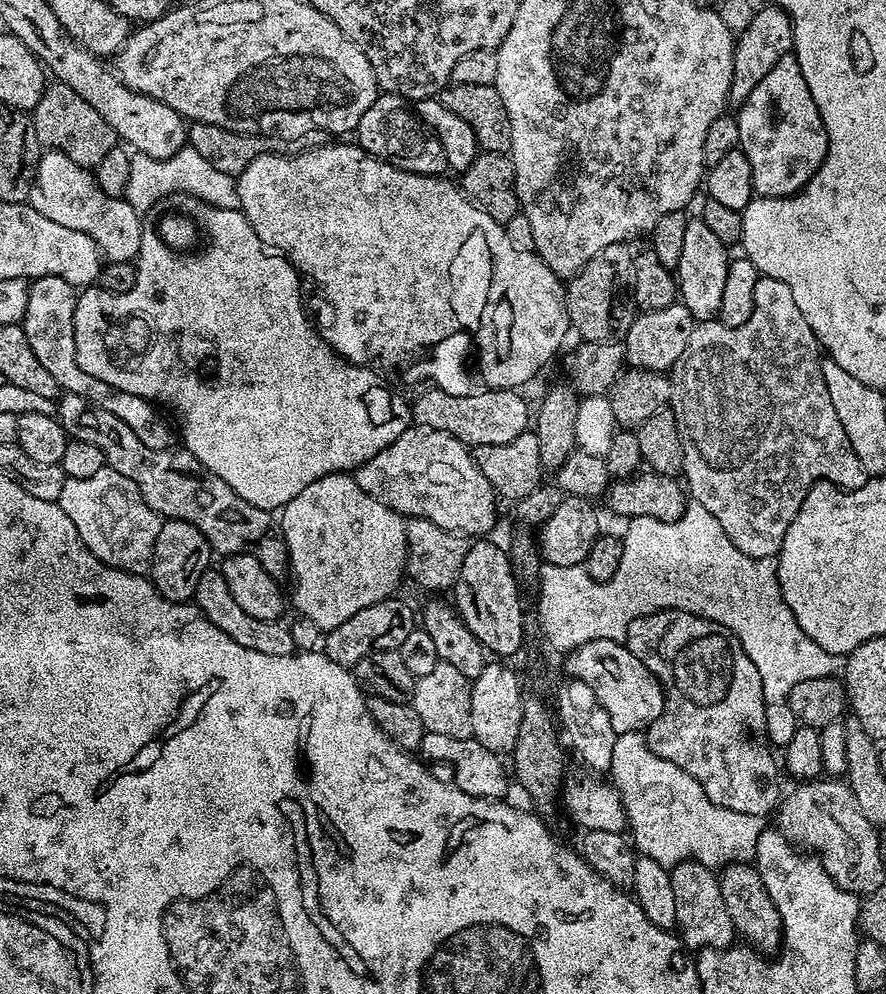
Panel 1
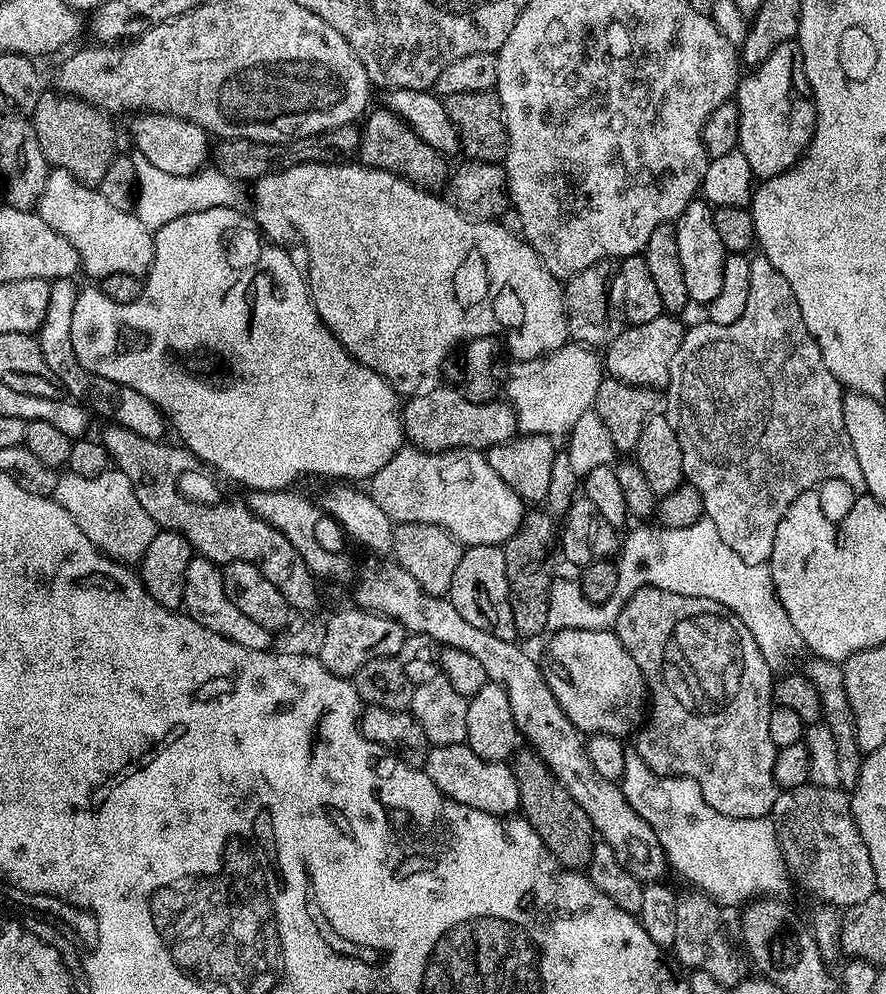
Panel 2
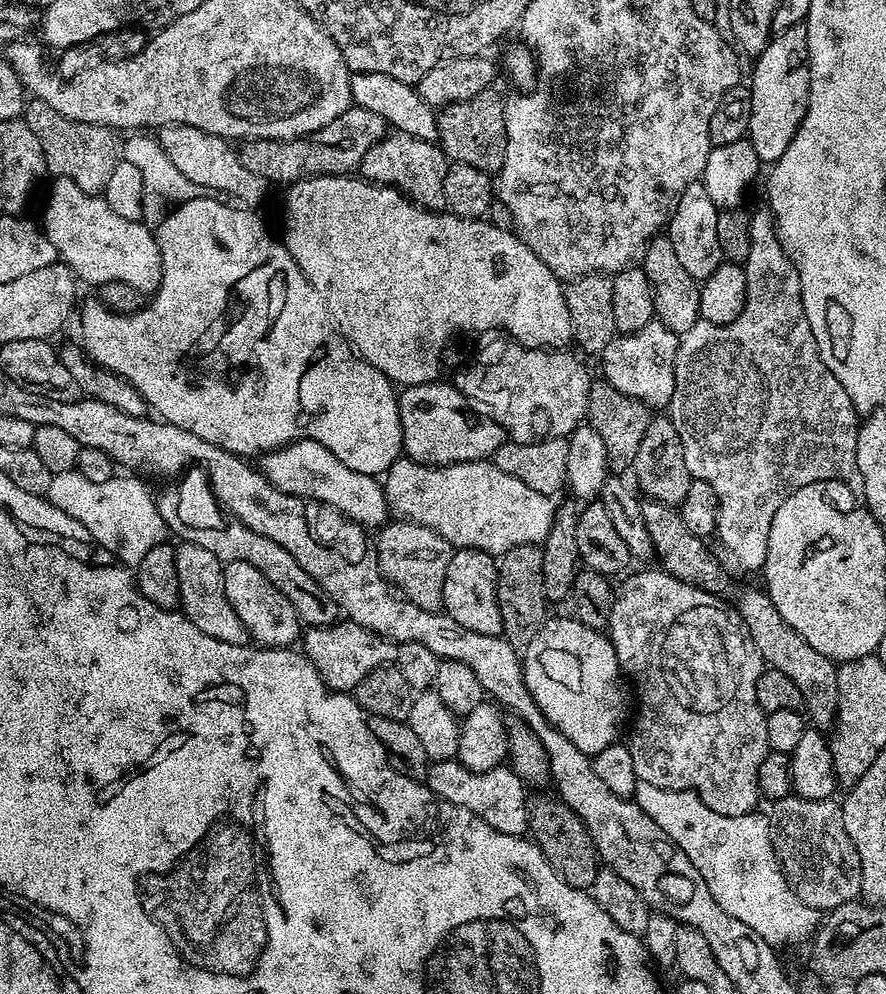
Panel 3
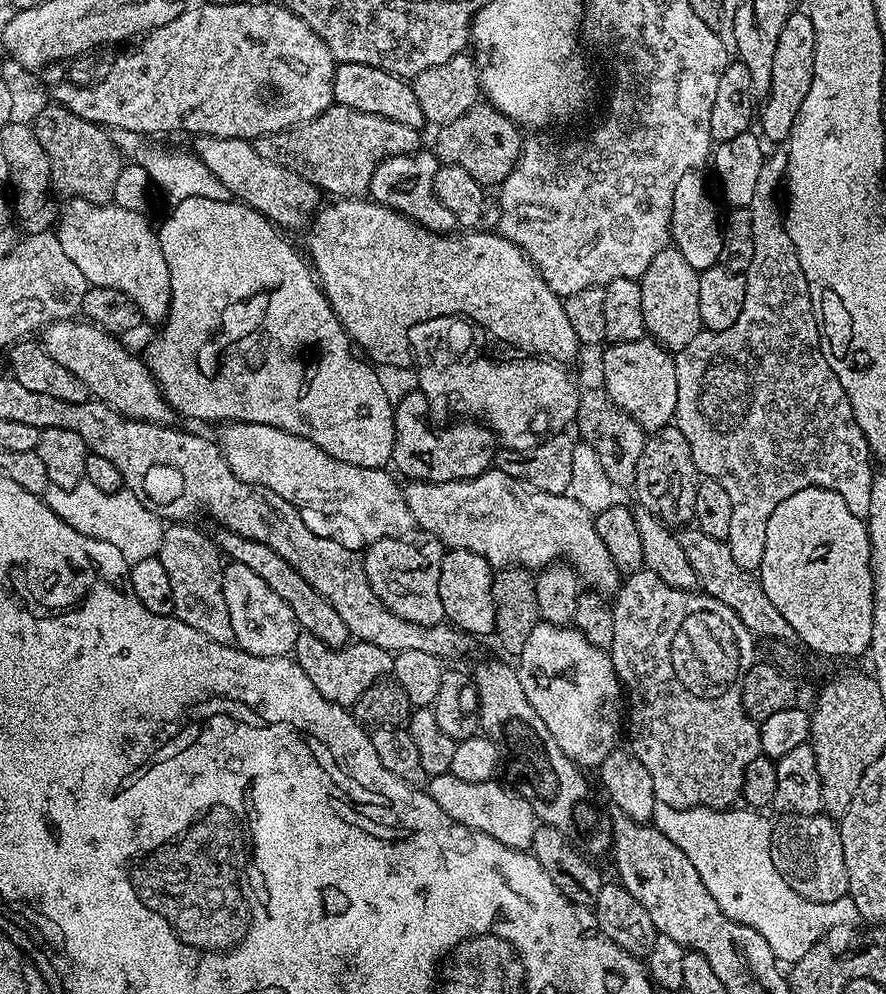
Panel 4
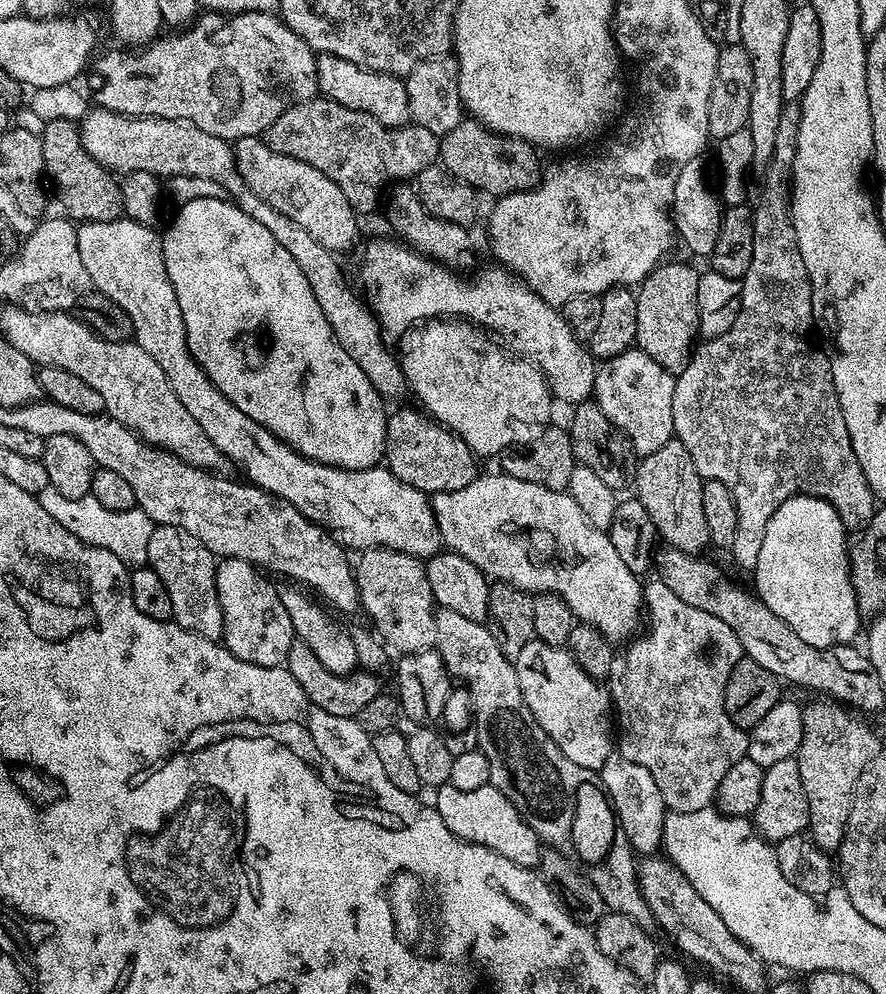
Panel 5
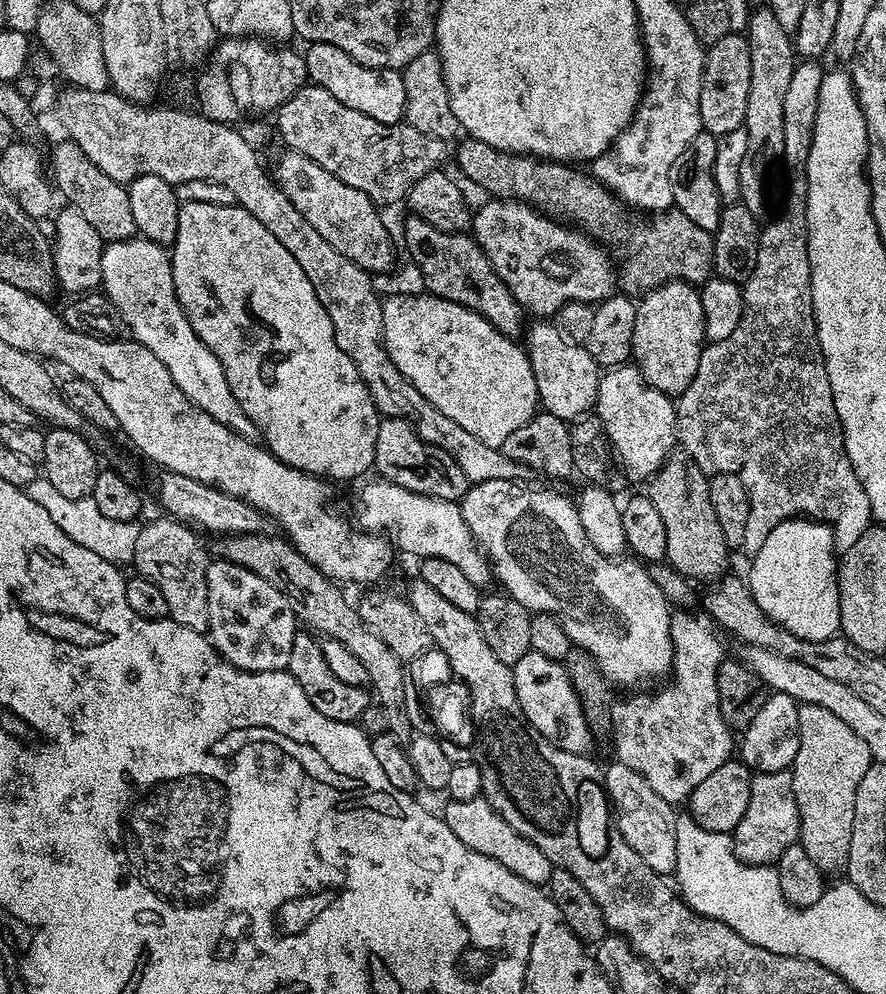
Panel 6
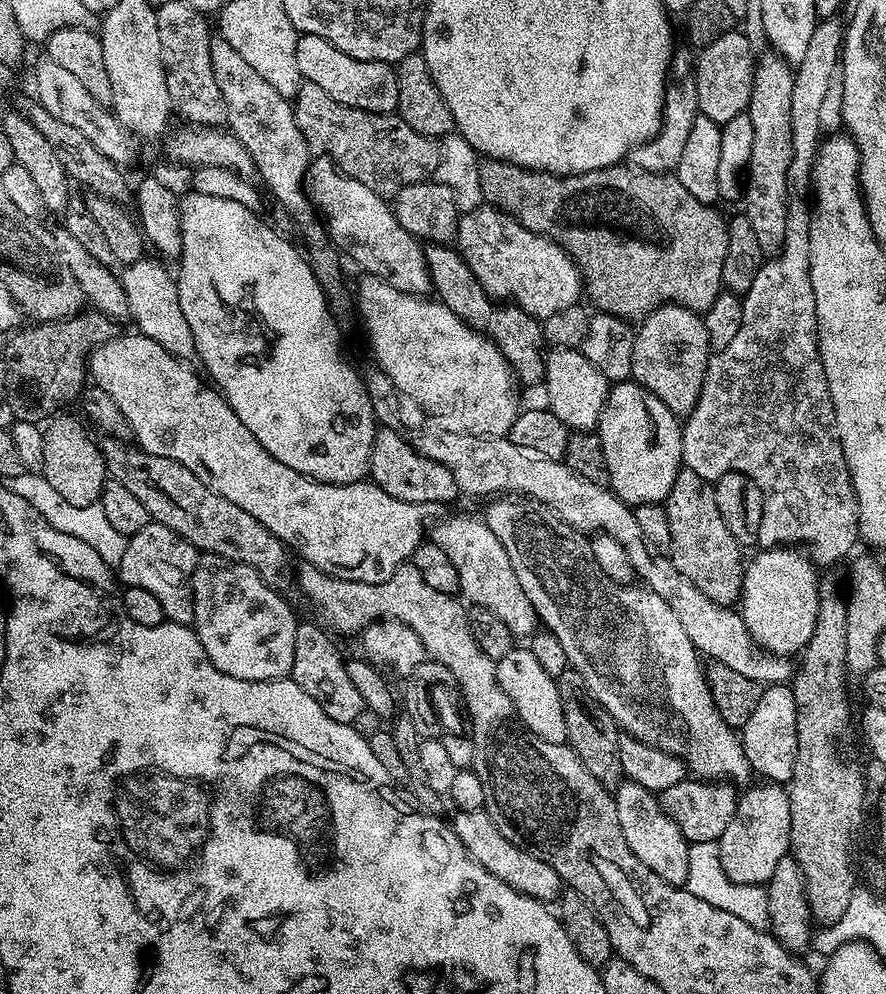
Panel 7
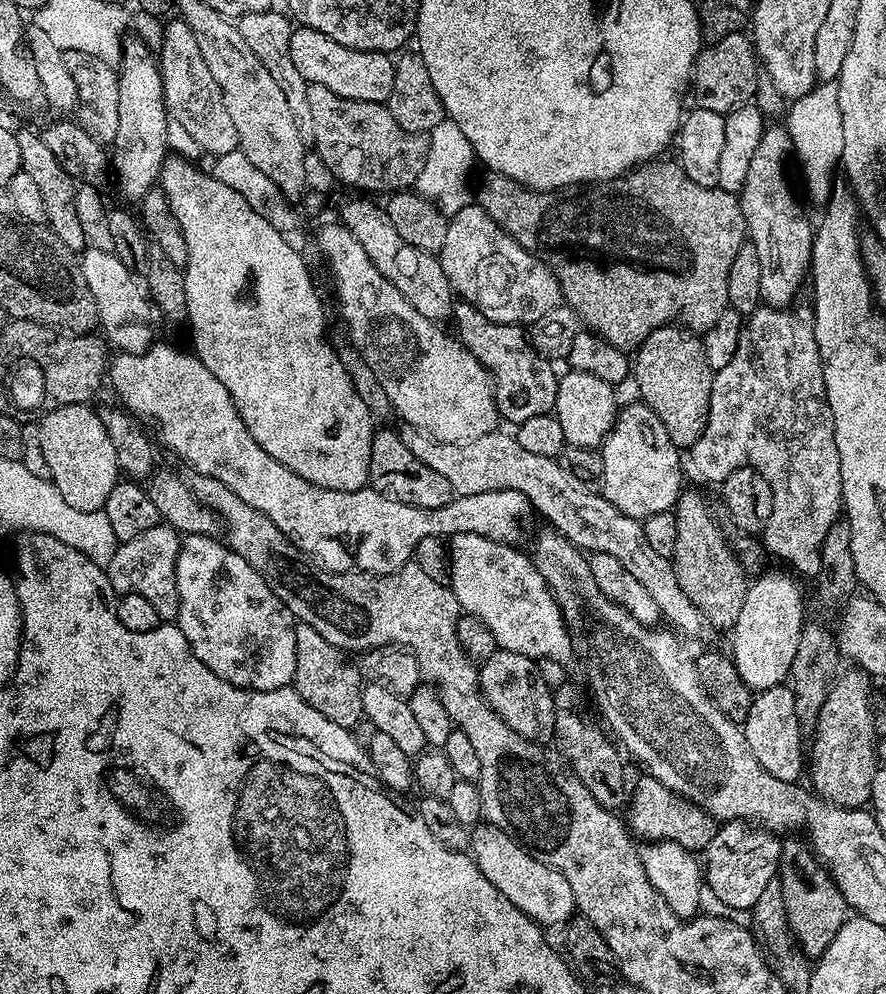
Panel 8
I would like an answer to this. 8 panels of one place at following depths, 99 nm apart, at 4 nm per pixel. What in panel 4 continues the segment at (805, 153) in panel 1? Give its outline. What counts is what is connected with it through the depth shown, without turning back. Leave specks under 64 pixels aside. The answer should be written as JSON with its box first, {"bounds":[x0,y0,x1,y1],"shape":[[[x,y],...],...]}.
{"bounds":[758,10,814,141],"shape":[[[793,10],[782,25],[782,34],[778,34],[778,47],[774,53],[774,78],[770,78],[770,90],[762,100],[764,109],[758,112],[758,128],[760,124],[759,131],[765,141],[787,141],[794,126],[794,118],[798,118],[798,110],[802,110],[806,94],[810,94],[813,78],[814,22],[810,22],[807,11]]]}

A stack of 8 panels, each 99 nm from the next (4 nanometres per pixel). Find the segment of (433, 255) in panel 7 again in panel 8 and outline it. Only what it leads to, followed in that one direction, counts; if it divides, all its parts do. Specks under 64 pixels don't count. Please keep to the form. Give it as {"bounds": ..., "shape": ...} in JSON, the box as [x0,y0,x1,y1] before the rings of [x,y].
{"bounds":[451,303,558,426],"shape":[[[453,303],[451,319],[456,320],[455,335],[462,347],[470,352],[488,372],[492,381],[493,394],[496,397],[496,409],[499,415],[509,420],[512,426],[526,422],[526,418],[538,418],[538,414],[549,414],[556,407],[558,394],[558,372],[551,368],[549,361],[532,347],[529,333],[518,324],[499,324],[490,322],[473,304]]]}

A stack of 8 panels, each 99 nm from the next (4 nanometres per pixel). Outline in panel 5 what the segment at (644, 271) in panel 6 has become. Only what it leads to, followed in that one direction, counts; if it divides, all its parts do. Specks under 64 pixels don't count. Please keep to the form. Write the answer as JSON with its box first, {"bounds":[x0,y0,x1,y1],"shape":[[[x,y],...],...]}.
{"bounds":[439,118,542,198],"shape":[[[465,118],[454,126],[454,130],[440,137],[439,163],[450,174],[462,178],[477,192],[489,192],[497,198],[509,196],[511,192],[522,192],[525,188],[535,188],[542,175],[541,153],[530,142],[517,136],[503,136],[492,132],[485,124]]]}

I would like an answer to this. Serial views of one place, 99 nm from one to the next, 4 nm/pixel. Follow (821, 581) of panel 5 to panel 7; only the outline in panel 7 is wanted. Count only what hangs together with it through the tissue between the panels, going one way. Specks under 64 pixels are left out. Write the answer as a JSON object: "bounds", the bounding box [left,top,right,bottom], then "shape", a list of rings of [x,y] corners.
{"bounds":[738,546,818,657],"shape":[[[792,546],[765,548],[757,553],[744,569],[738,611],[757,648],[773,656],[791,657],[792,652],[799,653],[808,645],[814,622],[818,622],[818,568],[803,551]]]}

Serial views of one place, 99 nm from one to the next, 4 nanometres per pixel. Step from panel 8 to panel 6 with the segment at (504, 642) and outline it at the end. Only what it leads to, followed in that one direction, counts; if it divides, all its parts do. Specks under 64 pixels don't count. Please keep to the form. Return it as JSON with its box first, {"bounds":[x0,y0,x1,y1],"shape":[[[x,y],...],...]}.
{"bounds":[355,479,493,586],"shape":[[[375,479],[362,485],[356,496],[355,523],[363,531],[377,534],[396,532],[394,540],[397,545],[416,544],[421,557],[433,556],[454,562],[454,566],[458,566],[470,582],[481,586],[493,583],[492,565],[488,563],[488,557],[476,537],[470,534],[470,526],[466,526],[466,518],[462,518],[457,501],[414,494],[389,480]]]}

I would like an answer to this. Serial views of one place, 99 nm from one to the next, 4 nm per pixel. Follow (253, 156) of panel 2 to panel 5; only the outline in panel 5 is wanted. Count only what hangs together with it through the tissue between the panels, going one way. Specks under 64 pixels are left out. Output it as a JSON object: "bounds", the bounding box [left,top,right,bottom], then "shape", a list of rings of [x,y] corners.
{"bounds":[263,94,440,214],"shape":[[[317,94],[300,104],[292,104],[278,118],[278,122],[268,127],[263,139],[270,150],[301,159],[326,174],[326,177],[338,184],[357,214],[375,210],[376,203],[379,200],[381,203],[382,193],[385,191],[384,184],[392,186],[397,182],[415,181],[416,175],[426,170],[426,166],[437,163],[440,154],[440,137],[430,134],[430,130],[414,123],[403,128],[387,128],[382,126],[382,122],[378,122],[378,118],[362,110],[350,110],[350,106],[342,106],[323,94]]]}

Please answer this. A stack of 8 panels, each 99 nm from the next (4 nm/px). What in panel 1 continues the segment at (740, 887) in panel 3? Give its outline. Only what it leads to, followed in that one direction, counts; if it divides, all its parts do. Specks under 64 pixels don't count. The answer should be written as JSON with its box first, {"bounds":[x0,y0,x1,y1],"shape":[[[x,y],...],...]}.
{"bounds":[610,732,766,870],"shape":[[[621,732],[617,735],[614,754],[610,758],[610,783],[624,804],[630,840],[635,851],[639,855],[654,858],[654,862],[669,870],[684,860],[696,860],[713,870],[751,861],[756,855],[758,838],[766,830],[761,817],[738,814],[738,810],[726,810],[710,802],[710,798],[706,798],[706,790],[694,778],[690,778],[686,770],[678,770],[674,762],[666,762],[666,758],[658,758],[658,754],[651,752],[644,732]]]}

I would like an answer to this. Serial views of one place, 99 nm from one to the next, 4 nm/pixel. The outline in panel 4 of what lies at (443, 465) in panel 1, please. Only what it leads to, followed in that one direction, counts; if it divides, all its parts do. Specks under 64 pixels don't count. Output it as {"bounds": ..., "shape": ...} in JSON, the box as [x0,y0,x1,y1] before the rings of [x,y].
{"bounds":[403,470,622,594],"shape":[[[489,470],[469,480],[454,482],[434,482],[427,484],[413,480],[403,485],[404,501],[412,515],[413,525],[421,528],[421,533],[440,541],[445,549],[465,548],[482,554],[488,563],[500,568],[527,568],[539,570],[560,561],[567,562],[575,569],[576,575],[589,589],[601,594],[612,594],[622,583],[622,574],[614,566],[606,545],[598,538],[593,513],[586,511],[572,497],[565,494],[555,496],[530,490],[527,484],[510,478],[504,472]]]}

